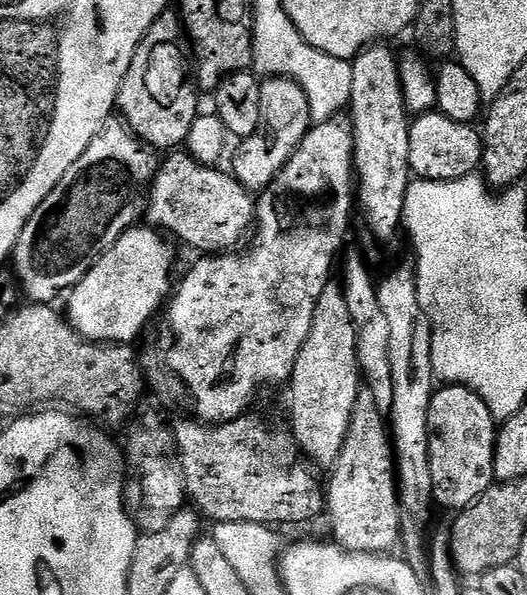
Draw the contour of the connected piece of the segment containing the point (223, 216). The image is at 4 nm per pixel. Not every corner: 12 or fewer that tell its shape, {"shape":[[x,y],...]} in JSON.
{"shape":[[166,154],[143,212],[197,253],[232,252],[254,196],[228,170]]}

